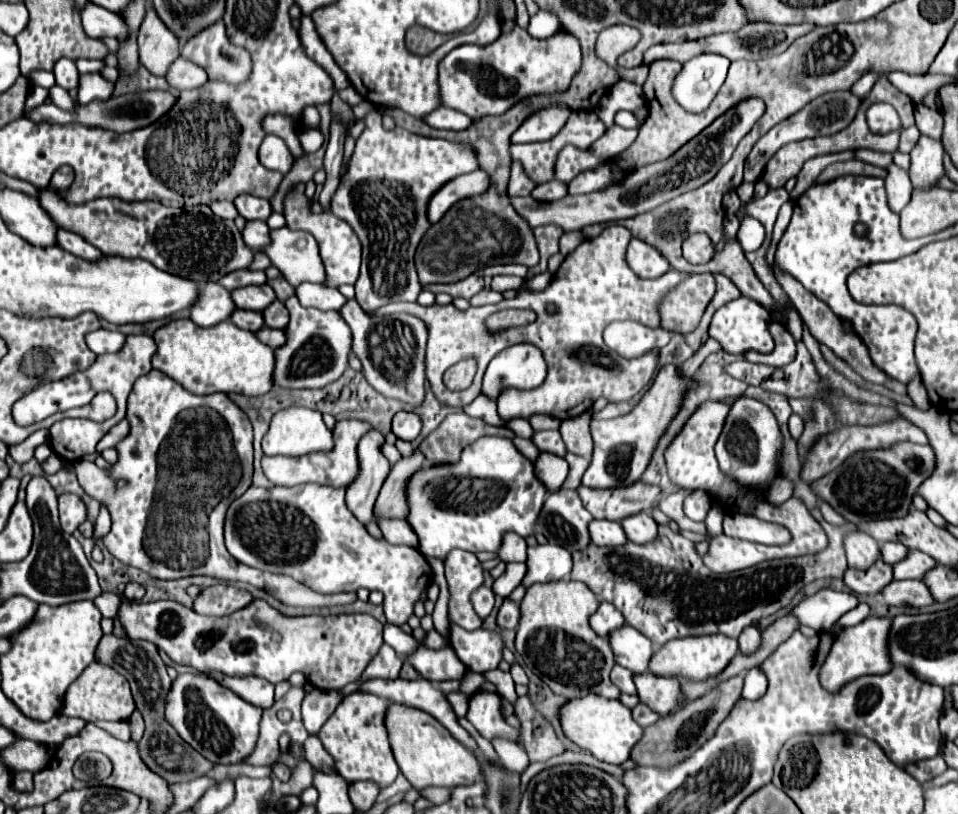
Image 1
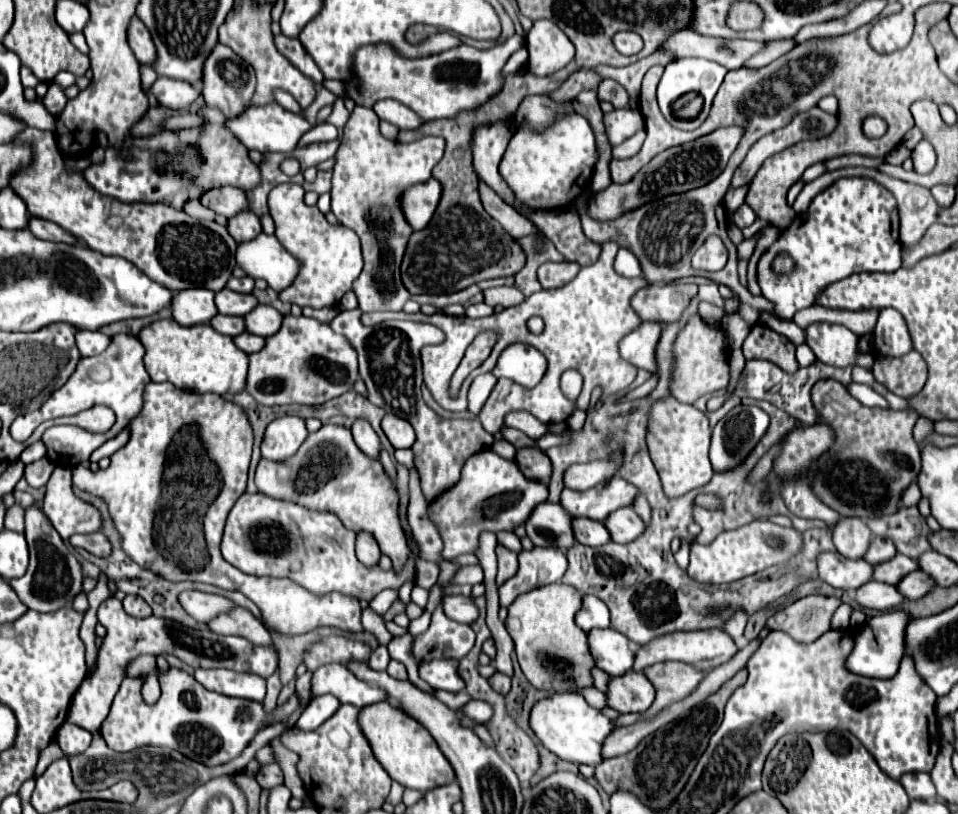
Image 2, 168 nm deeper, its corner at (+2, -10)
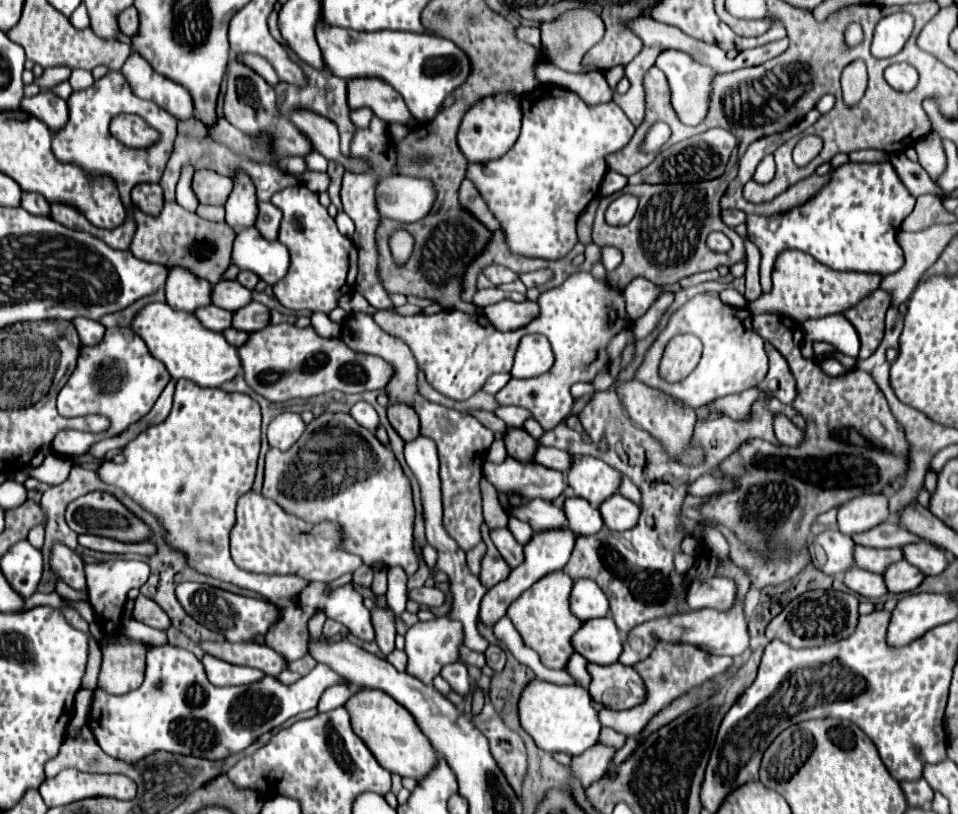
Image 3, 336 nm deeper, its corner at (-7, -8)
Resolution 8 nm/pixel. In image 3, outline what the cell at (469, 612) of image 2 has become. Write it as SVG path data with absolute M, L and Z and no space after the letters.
M422 586L418 590L412 590L408 598L416 600L418 604L424 604L424 606L440 606L440 604L446 602L446 594L440 588L436 588L436 586L434 588Z

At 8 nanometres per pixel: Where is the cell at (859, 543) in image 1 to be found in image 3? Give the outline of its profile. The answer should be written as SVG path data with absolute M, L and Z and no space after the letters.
M866 494L838 508L838 526L846 536L868 532L888 520L888 498L882 494Z

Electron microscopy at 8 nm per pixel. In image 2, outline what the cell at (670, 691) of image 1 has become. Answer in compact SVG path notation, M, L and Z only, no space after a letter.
M625 672L623 676L609 676L607 682L607 706L619 714L645 712L653 704L653 686L641 672Z

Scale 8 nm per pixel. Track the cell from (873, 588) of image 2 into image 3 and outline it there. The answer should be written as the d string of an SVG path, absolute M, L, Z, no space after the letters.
M850 568L846 574L844 574L844 584L864 596L864 598L880 598L880 596L886 596L888 594L888 588L886 588L886 582L884 582L884 576L880 574L872 574L872 572L866 572L862 568Z

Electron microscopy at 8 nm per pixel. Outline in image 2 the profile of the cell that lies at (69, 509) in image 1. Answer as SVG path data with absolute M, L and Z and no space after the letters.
M57 466L47 482L43 512L63 540L69 540L73 534L99 532L103 526L101 512L73 494L71 468L65 466Z

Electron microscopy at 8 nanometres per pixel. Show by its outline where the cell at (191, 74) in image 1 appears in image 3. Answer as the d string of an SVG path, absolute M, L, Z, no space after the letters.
M132 52L128 56L126 64L122 66L122 74L134 88L136 96L152 100L160 104L160 108L166 108L172 116L187 120L178 122L188 122L188 118L194 114L194 100L190 92L170 78L154 72L152 66L138 52Z

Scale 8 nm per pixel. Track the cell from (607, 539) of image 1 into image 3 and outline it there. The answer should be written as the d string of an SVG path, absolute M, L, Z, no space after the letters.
M570 496L564 504L564 512L568 518L568 528L578 536L598 534L604 528L604 520L600 516L600 510L586 504L586 500Z

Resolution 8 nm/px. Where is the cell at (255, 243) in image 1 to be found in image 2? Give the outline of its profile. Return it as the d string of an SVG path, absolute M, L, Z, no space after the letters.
M241 210L237 216L227 220L227 230L237 242L245 242L261 232L261 222L251 210Z

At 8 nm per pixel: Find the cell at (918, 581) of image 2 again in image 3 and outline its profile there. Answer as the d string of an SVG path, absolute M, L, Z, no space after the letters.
M898 562L898 564L892 564L888 570L886 570L886 574L884 574L884 578L886 578L886 586L888 586L888 590L890 592L896 592L896 594L900 594L900 592L912 592L912 590L916 590L920 584L922 584L922 580L924 580L924 576L922 576L922 572L918 572L918 568L914 568L910 562Z

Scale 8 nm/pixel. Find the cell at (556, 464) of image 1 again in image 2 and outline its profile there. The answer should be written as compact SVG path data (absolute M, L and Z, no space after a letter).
M519 448L515 454L515 462L527 478L547 482L551 476L551 462L539 448Z

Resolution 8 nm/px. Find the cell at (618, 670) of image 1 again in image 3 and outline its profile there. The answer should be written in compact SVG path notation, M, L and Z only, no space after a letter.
M572 654L566 672L572 674L580 686L584 686L584 688L590 686L592 676L590 676L590 672L588 672L588 660L586 660L584 656L580 656L580 654Z

